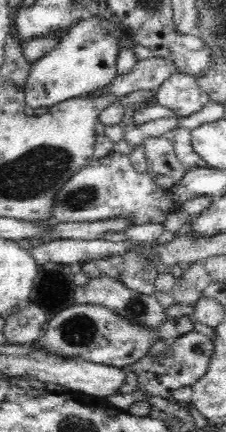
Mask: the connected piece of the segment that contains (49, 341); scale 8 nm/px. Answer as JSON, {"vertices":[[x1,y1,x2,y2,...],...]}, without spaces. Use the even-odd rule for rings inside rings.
{"vertices":[[73,304,60,310,46,324,44,337,30,345,38,347,40,351,54,353,62,357,80,357,94,364,106,364,124,368,147,354,147,350,158,339,174,340,194,330,195,319,185,315,168,317,158,328,147,328,141,324,130,322,107,308,100,305]]}

